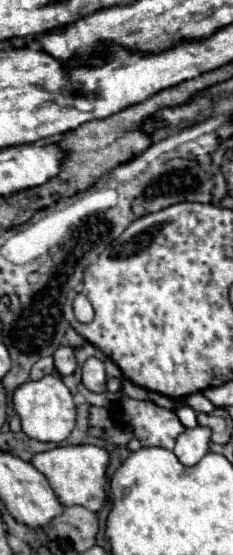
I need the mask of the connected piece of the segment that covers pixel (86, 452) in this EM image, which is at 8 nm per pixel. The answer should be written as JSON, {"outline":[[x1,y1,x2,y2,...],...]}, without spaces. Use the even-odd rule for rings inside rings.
{"outline":[[59,446,47,452,35,454,31,464,51,482,55,496,63,506,83,506,97,512,105,502,105,468,109,462,109,452,99,446]]}

